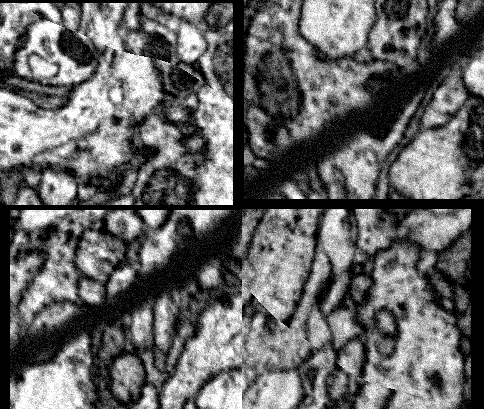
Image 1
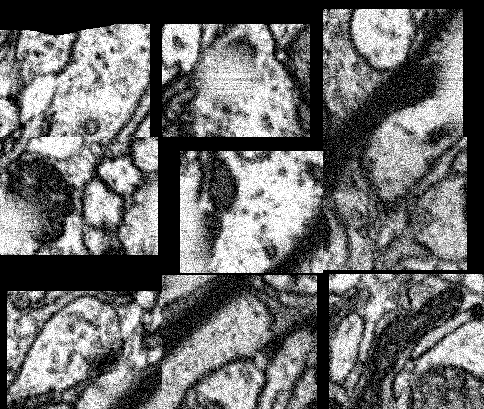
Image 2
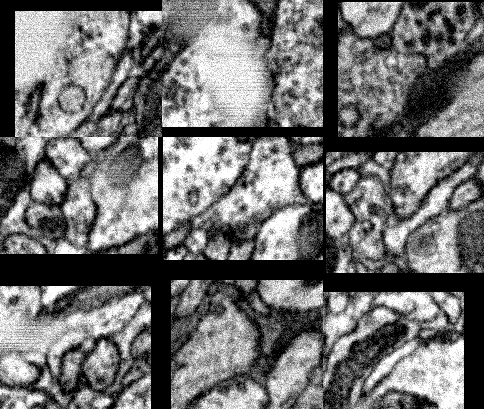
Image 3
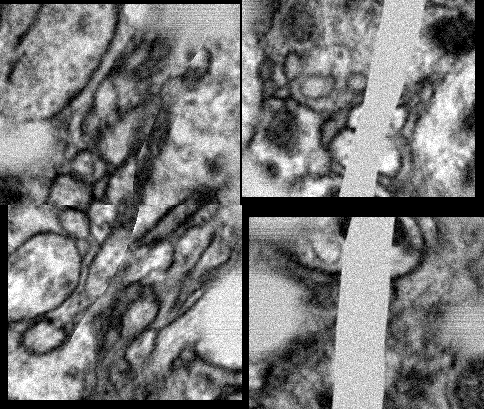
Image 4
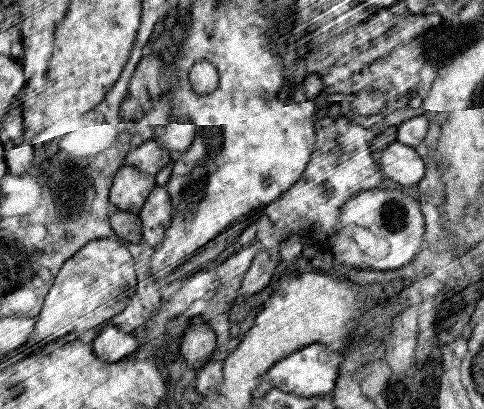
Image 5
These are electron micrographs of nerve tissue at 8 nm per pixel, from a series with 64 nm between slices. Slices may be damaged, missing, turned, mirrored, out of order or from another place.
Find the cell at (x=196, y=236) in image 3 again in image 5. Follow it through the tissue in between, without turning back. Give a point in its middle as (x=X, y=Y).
(x=263, y=231)

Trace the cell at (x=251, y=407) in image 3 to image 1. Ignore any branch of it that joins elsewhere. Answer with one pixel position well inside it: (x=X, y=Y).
(x=233, y=397)

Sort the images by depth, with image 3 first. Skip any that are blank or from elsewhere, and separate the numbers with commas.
3, 2, 5, 4, 1

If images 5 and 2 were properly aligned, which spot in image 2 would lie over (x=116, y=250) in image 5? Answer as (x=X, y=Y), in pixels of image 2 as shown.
(x=104, y=308)

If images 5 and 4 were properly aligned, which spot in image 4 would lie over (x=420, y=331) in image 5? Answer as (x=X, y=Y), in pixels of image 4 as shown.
(x=409, y=343)

